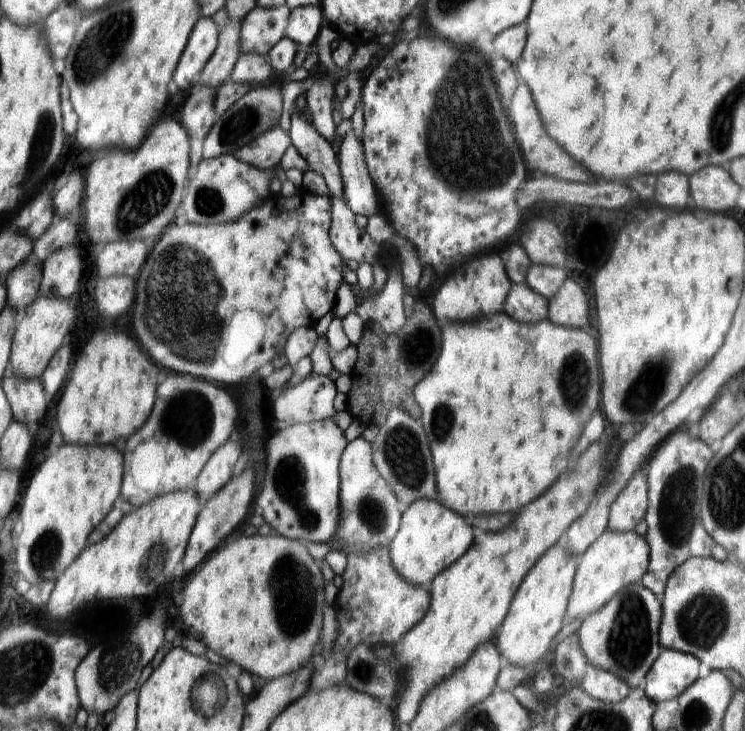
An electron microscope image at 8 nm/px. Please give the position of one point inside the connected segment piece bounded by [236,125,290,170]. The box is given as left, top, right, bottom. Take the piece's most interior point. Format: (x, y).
(265, 152)

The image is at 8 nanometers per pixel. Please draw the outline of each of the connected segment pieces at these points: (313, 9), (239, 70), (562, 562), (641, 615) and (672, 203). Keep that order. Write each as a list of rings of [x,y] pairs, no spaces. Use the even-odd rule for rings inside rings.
[[[307,5],[292,10],[289,15],[289,25],[286,35],[290,40],[299,45],[310,48],[310,44],[316,40],[320,32],[322,12],[318,5]]]
[[[241,53],[230,80],[249,85],[252,88],[254,84],[264,84],[270,78],[272,68],[273,66],[270,66],[265,55]]]
[[[560,542],[540,558],[533,571],[521,583],[505,621],[494,638],[502,657],[511,666],[528,669],[532,664],[540,664],[550,648],[553,648],[556,636],[561,633],[562,620],[565,620],[566,606],[569,606],[568,596],[573,592],[574,570],[574,558]]]
[[[633,583],[621,589],[597,612],[582,621],[578,631],[579,642],[587,662],[606,671],[612,671],[629,684],[631,692],[646,677],[663,648],[658,642],[658,630],[663,620],[663,604],[642,583]]]
[[[664,172],[656,176],[656,188],[654,188],[654,200],[668,208],[684,208],[690,190],[688,178],[678,172]]]

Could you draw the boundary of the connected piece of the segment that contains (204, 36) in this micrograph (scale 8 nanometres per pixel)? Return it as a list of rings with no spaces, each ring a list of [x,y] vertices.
[[[203,17],[198,30],[194,30],[194,38],[190,38],[190,50],[185,51],[182,66],[178,66],[178,78],[174,78],[178,89],[190,88],[194,76],[209,63],[210,56],[217,51],[216,38],[219,38],[218,26],[211,17]]]

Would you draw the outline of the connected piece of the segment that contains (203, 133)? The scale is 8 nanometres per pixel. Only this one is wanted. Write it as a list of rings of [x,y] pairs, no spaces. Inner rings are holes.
[[[199,84],[192,91],[183,109],[181,110],[182,123],[185,124],[186,131],[193,138],[203,139],[208,135],[210,128],[217,118],[215,110],[215,95],[217,90]]]

